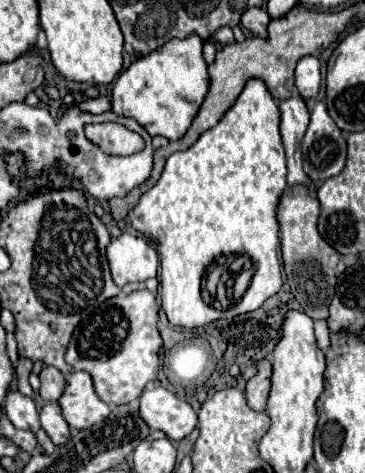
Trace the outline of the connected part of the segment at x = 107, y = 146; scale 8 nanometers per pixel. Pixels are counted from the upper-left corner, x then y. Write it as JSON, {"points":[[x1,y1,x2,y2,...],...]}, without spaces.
{"points":[[90,123,90,125,84,127,84,131,86,131,86,137,108,155,132,155,132,153,138,151,138,139,140,137,130,137,130,129,126,129,124,125,118,125,118,123]]}

